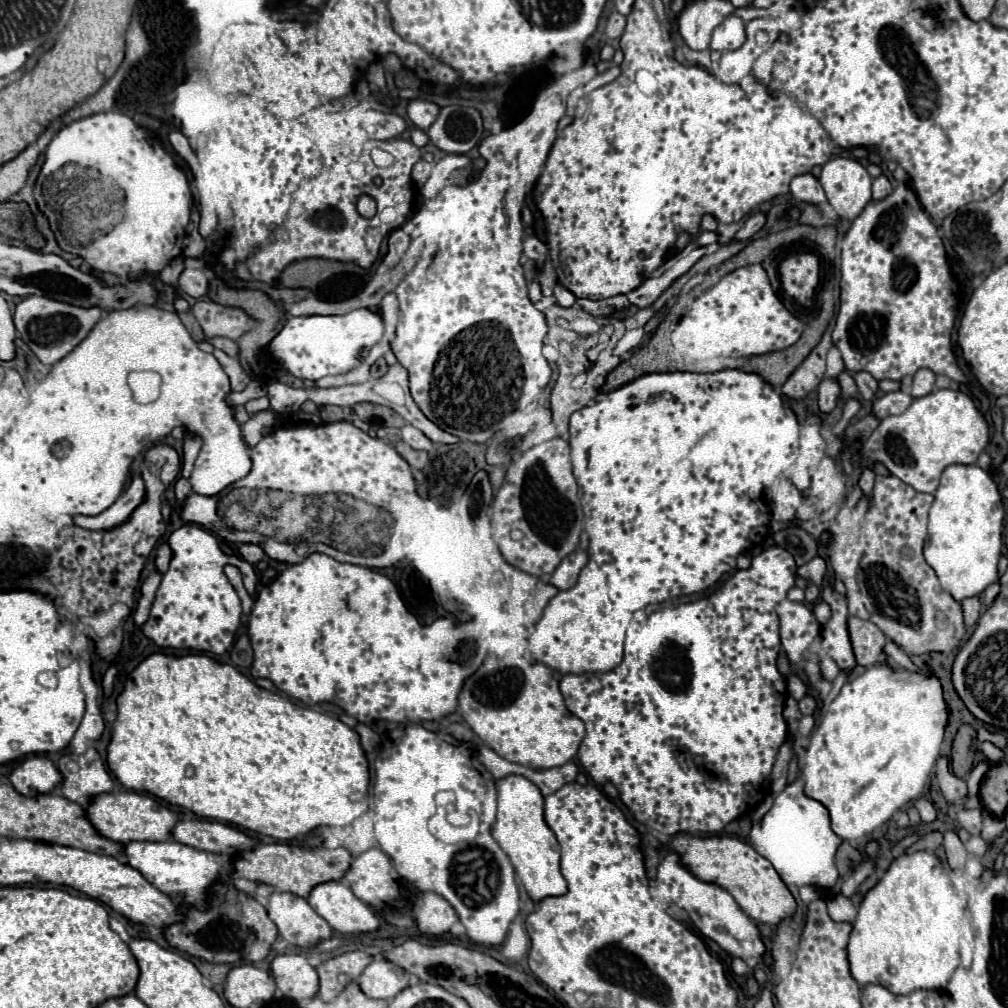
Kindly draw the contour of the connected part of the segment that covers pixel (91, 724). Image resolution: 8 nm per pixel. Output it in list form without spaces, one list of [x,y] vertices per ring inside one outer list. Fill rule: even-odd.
[[[94,713],[94,715],[84,715],[80,727],[78,727],[78,735],[84,737],[84,739],[98,739],[104,731],[104,721],[102,721],[102,715],[100,713]]]

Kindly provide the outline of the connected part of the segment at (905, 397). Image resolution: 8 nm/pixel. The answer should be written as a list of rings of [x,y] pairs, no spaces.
[[[892,391],[892,393],[884,393],[878,399],[874,399],[872,403],[872,413],[876,419],[884,419],[888,415],[900,415],[908,409],[908,405],[912,403],[912,395],[904,393],[904,391]]]

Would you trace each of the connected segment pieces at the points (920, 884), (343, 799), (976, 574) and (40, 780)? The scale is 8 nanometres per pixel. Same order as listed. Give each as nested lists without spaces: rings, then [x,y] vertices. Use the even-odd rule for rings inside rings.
[[[916,851],[912,855],[900,855],[894,859],[890,869],[882,875],[876,887],[872,887],[854,921],[848,939],[848,963],[850,975],[856,983],[882,985],[896,995],[906,995],[916,989],[944,989],[960,965],[958,939],[960,939],[960,919],[966,911],[968,897],[956,893],[952,881],[942,869],[940,859],[928,851]]]
[[[152,653],[148,655],[130,675],[126,681],[122,693],[116,699],[118,705],[118,715],[112,725],[112,735],[110,743],[106,749],[106,765],[112,775],[118,777],[118,781],[126,789],[134,791],[146,791],[148,795],[154,795],[158,799],[164,799],[172,805],[186,807],[194,811],[198,817],[206,819],[218,819],[226,821],[232,825],[240,825],[244,829],[250,829],[260,835],[268,835],[280,841],[294,839],[296,835],[308,833],[310,829],[318,825],[348,825],[354,817],[354,801],[360,795],[366,795],[368,791],[368,761],[364,757],[360,737],[354,729],[346,727],[338,718],[326,713],[320,713],[311,707],[294,703],[292,699],[262,689],[254,681],[250,681],[246,675],[242,675],[238,669],[234,669],[228,663],[218,663],[216,659],[208,655],[198,655],[198,653],[188,653],[188,655],[170,655],[170,653]]]
[[[950,465],[940,477],[940,487],[934,493],[934,503],[928,513],[928,539],[924,559],[940,579],[940,587],[956,601],[982,595],[990,583],[998,581],[998,559],[1002,553],[1002,523],[1004,507],[994,479],[978,465]]]
[[[36,754],[27,756],[24,763],[20,763],[14,769],[10,781],[20,795],[36,797],[36,795],[52,793],[60,785],[62,775],[48,757]]]

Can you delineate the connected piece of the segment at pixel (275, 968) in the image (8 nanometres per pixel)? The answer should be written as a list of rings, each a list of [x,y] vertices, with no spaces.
[[[278,955],[270,967],[278,989],[288,999],[310,999],[318,995],[316,969],[302,955]]]

